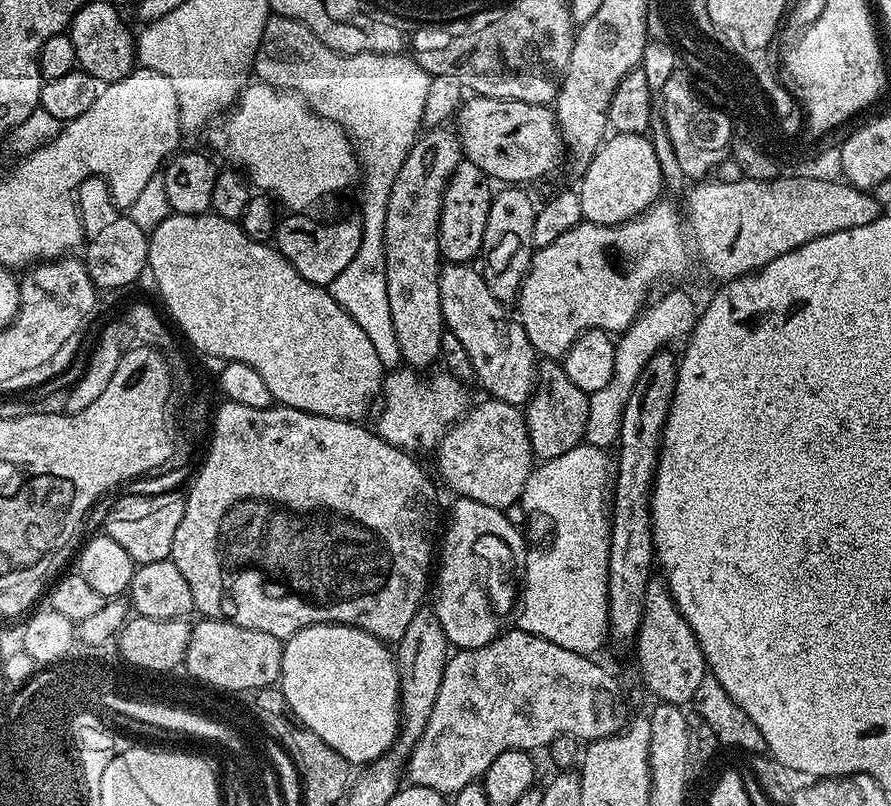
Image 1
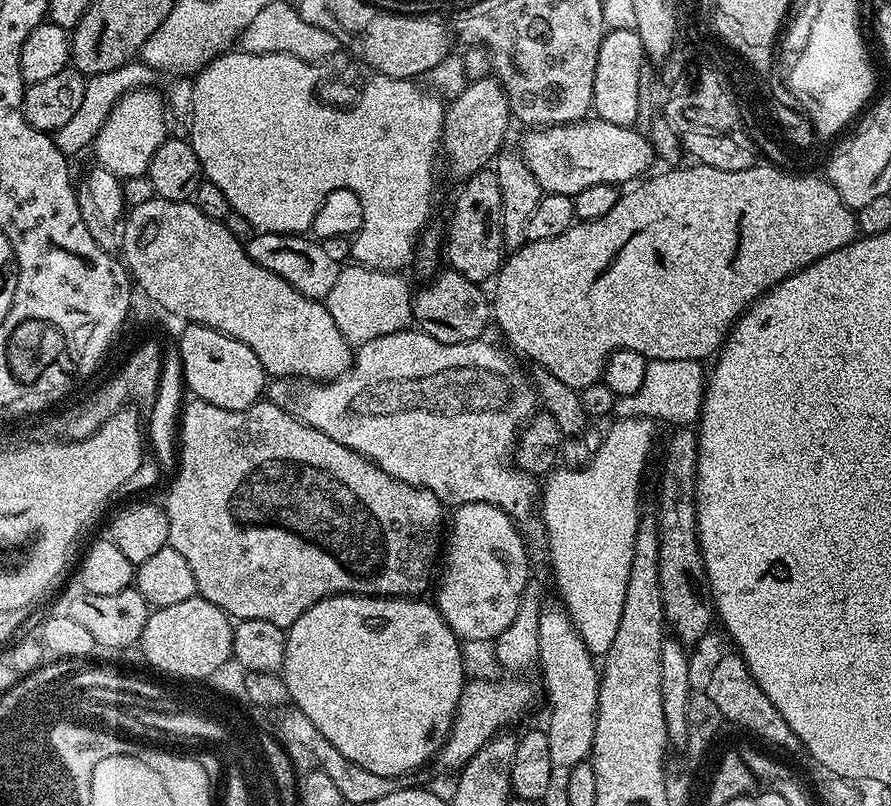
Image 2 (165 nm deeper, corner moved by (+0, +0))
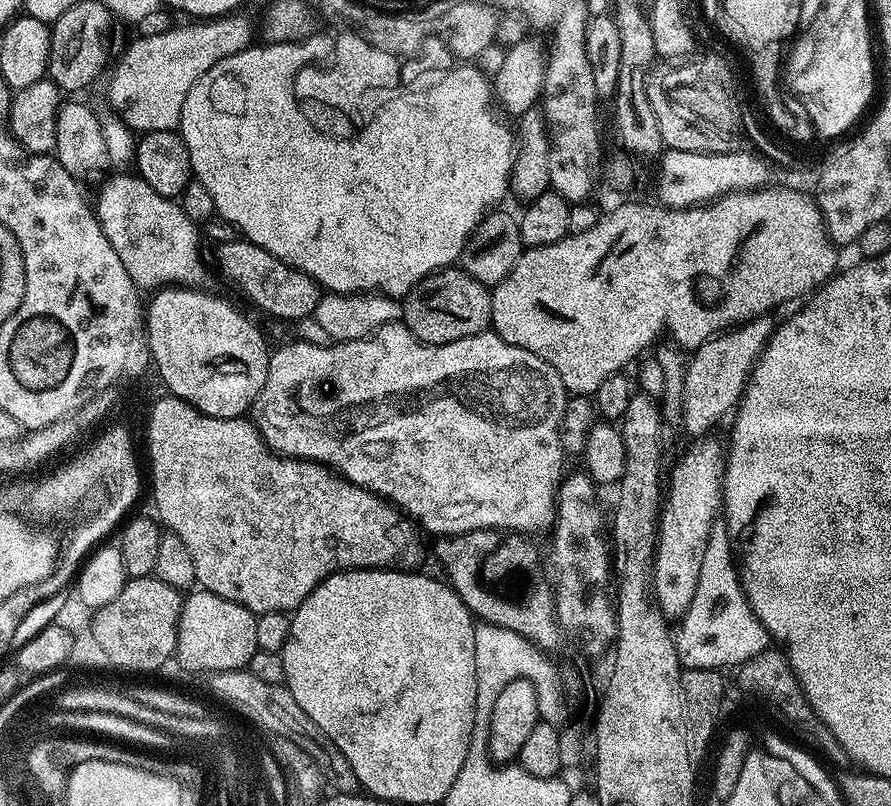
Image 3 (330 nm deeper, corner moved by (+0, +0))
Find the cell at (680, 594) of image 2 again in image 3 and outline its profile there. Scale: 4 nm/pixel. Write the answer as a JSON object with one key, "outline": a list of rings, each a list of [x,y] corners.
{"outline":[[[771,315],[758,316],[755,320],[749,320],[747,324],[740,325],[727,332],[721,332],[706,341],[702,347],[695,349],[691,353],[692,361],[686,373],[685,392],[682,398],[682,418],[684,419],[683,431],[688,431],[692,438],[700,438],[705,435],[707,428],[712,428],[724,415],[731,413],[740,403],[740,397],[744,395],[744,390],[748,386],[748,377],[752,375],[752,370],[756,366],[756,361],[760,359],[760,354],[767,344],[769,336],[772,334],[774,320]]]}

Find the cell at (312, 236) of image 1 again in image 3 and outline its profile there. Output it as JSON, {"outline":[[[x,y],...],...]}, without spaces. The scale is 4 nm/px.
{"outline":[[[243,238],[219,245],[220,266],[233,282],[264,312],[280,320],[304,320],[315,313],[322,295],[322,289],[312,277],[292,268],[286,262],[274,258],[262,246],[251,244]]]}

